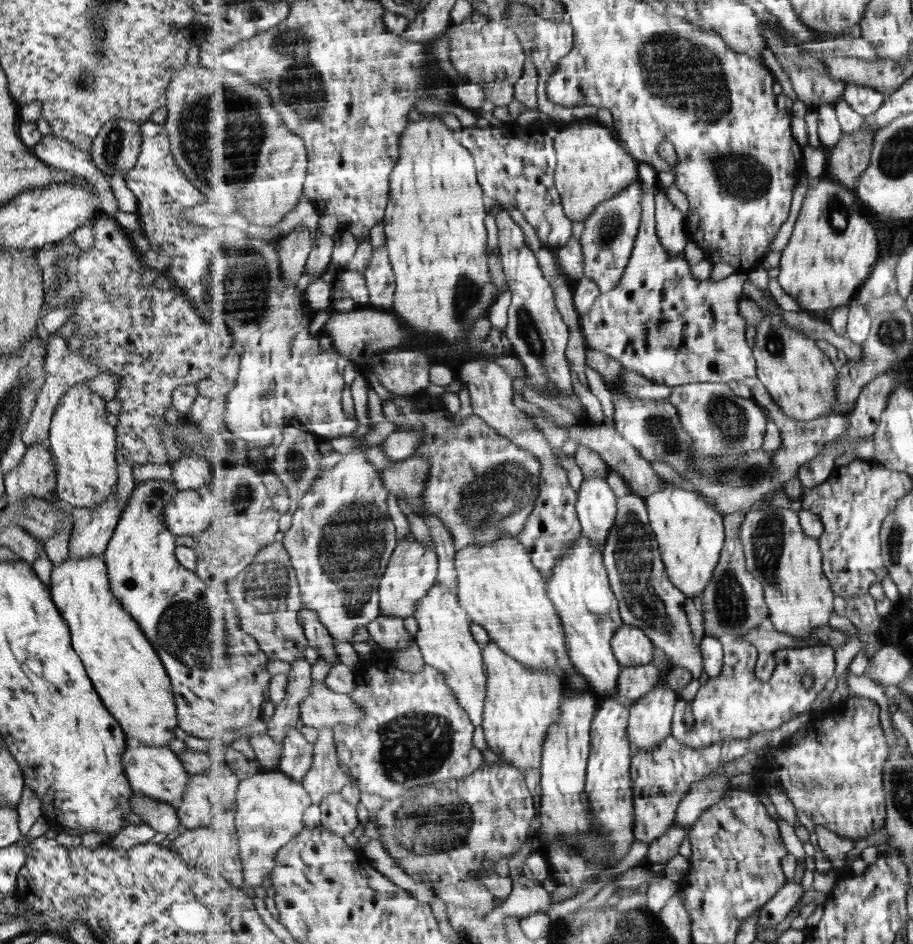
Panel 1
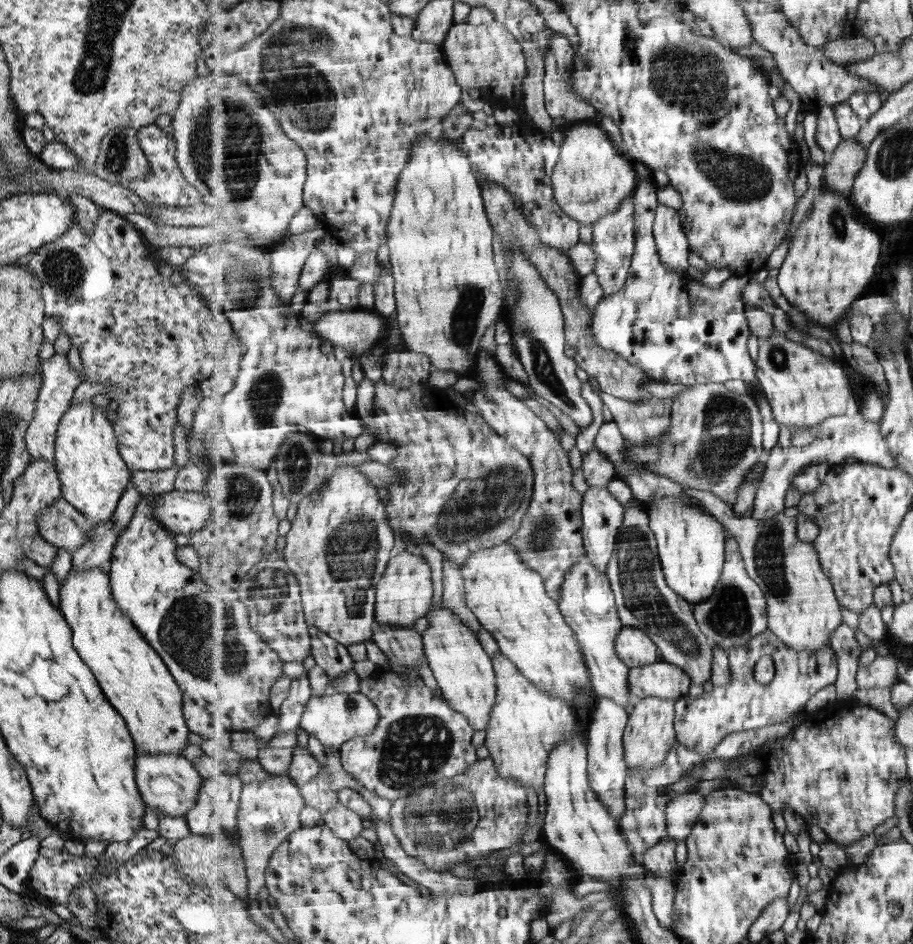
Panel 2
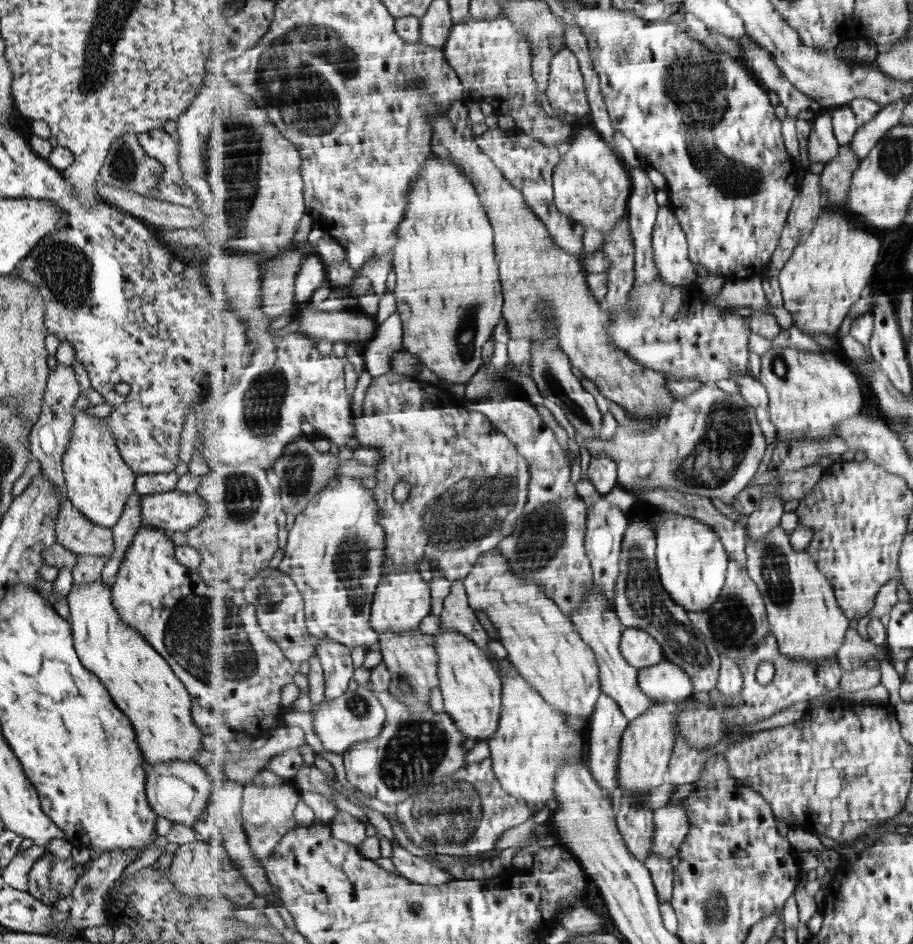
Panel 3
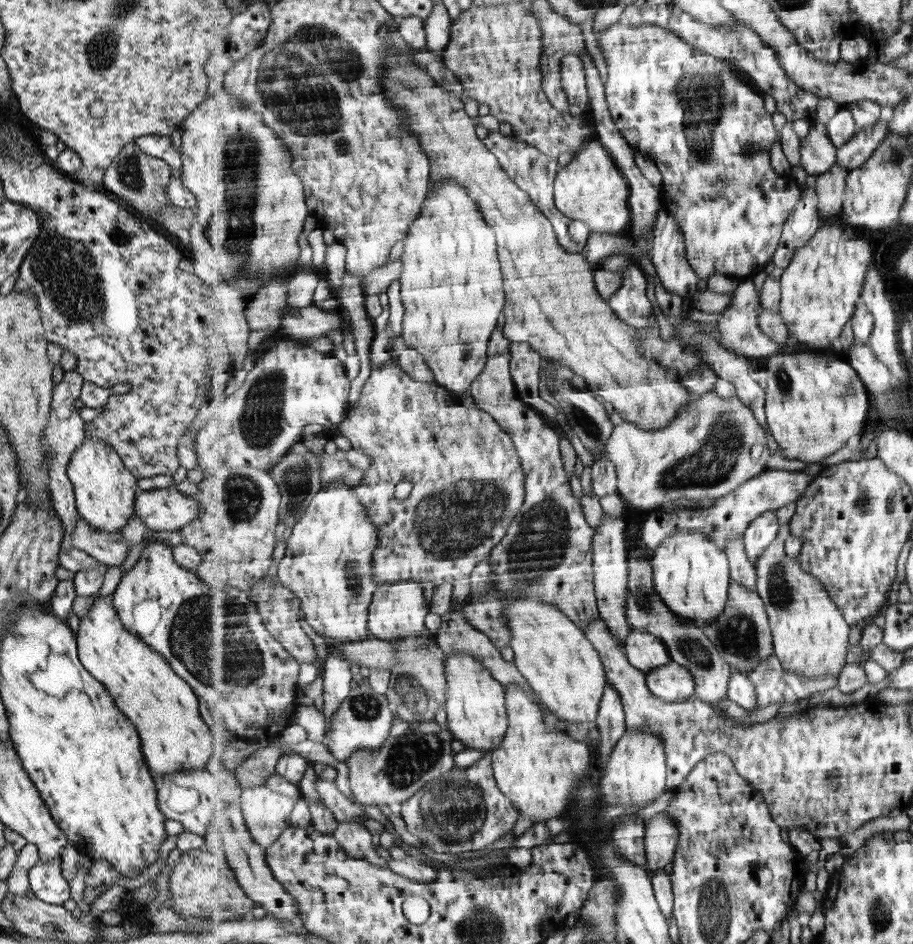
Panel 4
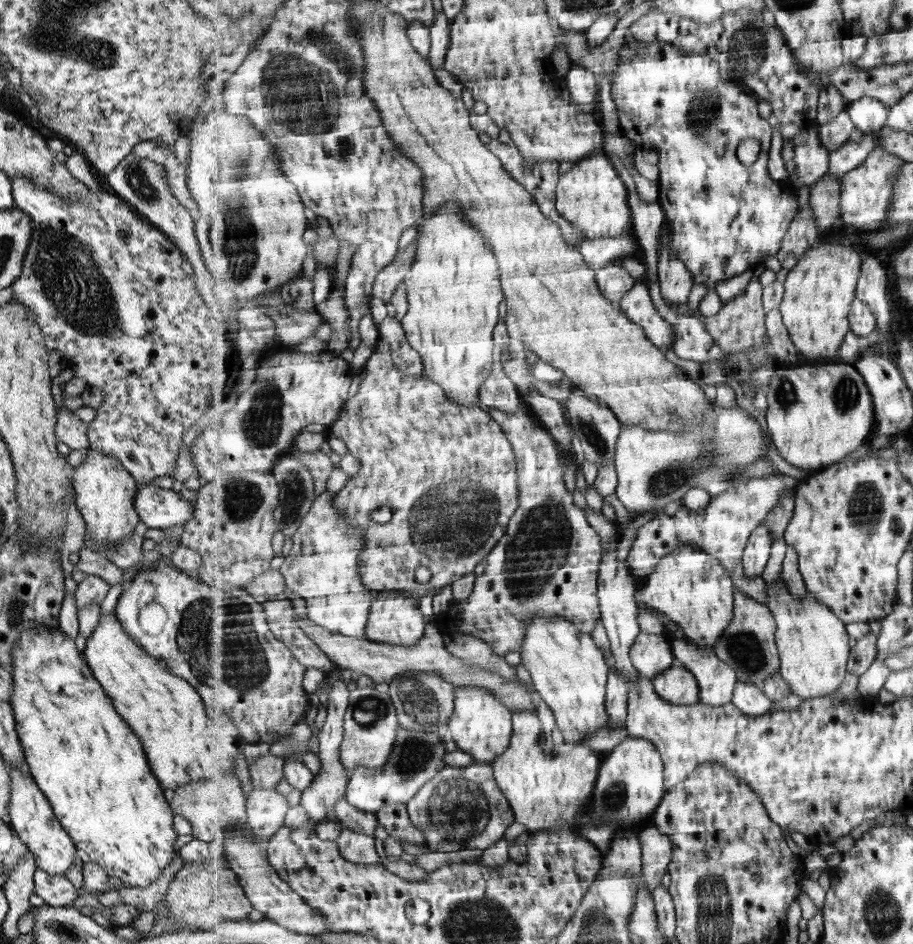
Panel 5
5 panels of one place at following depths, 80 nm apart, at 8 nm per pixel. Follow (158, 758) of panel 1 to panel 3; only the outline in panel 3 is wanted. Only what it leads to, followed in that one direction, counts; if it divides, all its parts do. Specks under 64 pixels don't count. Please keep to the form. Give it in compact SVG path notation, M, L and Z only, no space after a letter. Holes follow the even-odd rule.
M165 762L165 764L145 764L145 797L155 815L171 822L178 822L191 827L197 818L201 818L209 791L214 791L215 784L227 784L227 776L219 768L212 768L208 763Z

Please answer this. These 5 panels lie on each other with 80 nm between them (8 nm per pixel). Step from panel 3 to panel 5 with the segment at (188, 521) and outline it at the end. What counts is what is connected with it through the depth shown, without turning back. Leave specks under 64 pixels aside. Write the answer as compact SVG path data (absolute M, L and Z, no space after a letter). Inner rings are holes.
M153 484L140 485L133 497L133 508L146 528L169 529L185 524L192 517L192 504L183 499L176 488L164 489Z

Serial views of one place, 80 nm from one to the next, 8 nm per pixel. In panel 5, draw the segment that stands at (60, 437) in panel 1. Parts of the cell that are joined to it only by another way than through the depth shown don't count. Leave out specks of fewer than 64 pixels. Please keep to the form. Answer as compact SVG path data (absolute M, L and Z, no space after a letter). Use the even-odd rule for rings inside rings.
M88 450L82 462L73 467L72 490L74 503L84 522L84 540L89 549L98 552L115 543L125 542L140 522L133 508L133 497L139 485L112 456Z

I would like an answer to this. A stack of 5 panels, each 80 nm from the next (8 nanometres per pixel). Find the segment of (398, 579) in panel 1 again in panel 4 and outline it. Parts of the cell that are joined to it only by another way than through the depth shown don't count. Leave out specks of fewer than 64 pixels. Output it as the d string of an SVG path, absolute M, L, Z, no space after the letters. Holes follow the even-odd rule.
M393 581L379 585L370 608L368 627L377 639L395 642L407 637L426 634L425 616L429 614L429 603L425 588L419 581Z

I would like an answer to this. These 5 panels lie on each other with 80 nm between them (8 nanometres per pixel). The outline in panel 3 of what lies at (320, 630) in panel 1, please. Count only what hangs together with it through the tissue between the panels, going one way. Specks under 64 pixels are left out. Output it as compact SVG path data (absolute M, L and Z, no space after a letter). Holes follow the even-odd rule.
M333 639L315 641L316 654L326 676L325 699L333 700L349 690L349 682L356 668L351 658L352 648Z

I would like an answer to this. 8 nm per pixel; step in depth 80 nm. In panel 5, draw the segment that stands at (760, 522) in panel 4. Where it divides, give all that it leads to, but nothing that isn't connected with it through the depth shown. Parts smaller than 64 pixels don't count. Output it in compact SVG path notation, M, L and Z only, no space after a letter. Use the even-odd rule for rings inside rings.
M761 522L756 526L748 547L744 550L743 564L745 565L746 577L760 577L765 572L765 566L771 558L771 529L767 523Z

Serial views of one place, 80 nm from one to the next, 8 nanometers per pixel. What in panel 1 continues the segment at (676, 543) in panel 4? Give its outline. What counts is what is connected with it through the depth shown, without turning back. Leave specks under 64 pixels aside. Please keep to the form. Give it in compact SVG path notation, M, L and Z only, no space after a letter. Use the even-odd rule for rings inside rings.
M666 482L659 492L647 497L646 503L669 578L692 600L701 598L704 588L712 582L713 571L716 570L721 551L724 550L724 516L699 493L683 490L671 482Z

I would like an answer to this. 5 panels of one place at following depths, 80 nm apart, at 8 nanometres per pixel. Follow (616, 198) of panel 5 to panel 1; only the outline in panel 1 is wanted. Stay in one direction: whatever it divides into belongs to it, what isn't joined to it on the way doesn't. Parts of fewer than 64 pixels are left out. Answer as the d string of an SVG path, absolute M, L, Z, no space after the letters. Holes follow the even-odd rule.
M598 121L560 125L554 145L558 158L555 182L564 211L573 221L583 222L599 203L609 200L639 179L639 161L622 144L615 129Z

